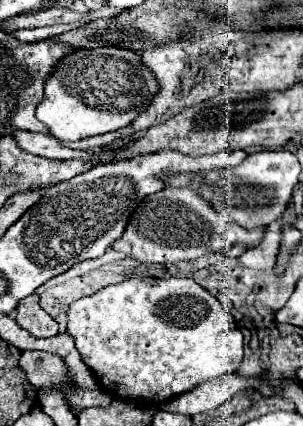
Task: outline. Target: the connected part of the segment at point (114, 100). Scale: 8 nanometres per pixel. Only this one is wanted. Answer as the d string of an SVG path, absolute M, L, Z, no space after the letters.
M118 47L76 49L66 57L62 57L62 61L56 63L50 77L44 81L44 99L36 107L36 117L48 127L48 133L58 141L78 141L126 127L150 103L156 91L158 91L158 83L154 75L148 71L148 67L142 65L140 57L134 51L118 49Z

